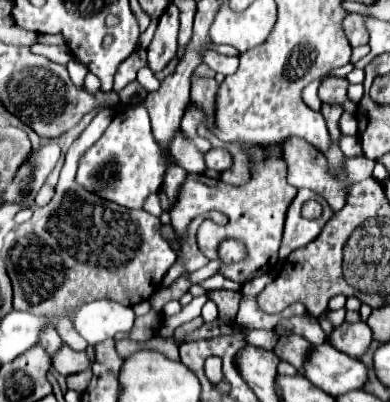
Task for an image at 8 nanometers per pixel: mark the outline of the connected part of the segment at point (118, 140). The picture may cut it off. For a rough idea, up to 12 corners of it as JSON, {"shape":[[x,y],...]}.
{"shape":[[145,108],[121,110],[77,182],[125,208],[159,192],[167,162]]}

